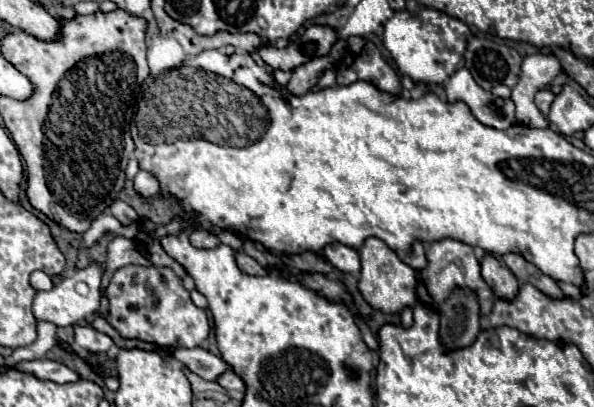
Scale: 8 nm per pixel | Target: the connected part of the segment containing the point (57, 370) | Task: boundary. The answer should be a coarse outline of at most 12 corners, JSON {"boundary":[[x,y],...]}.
{"boundary":[[50,359],[20,361],[16,369],[56,383],[78,381],[66,365]]}

